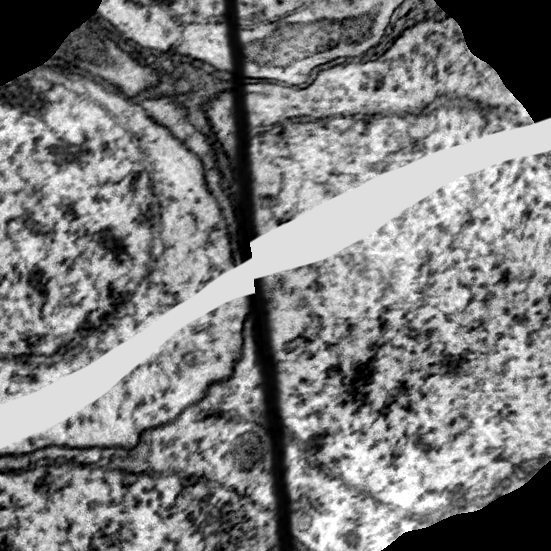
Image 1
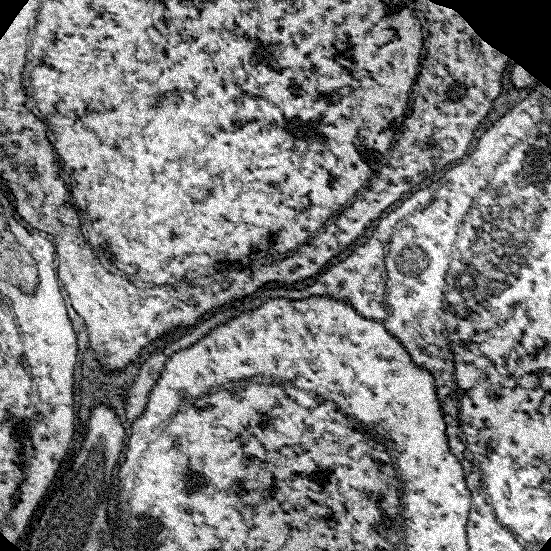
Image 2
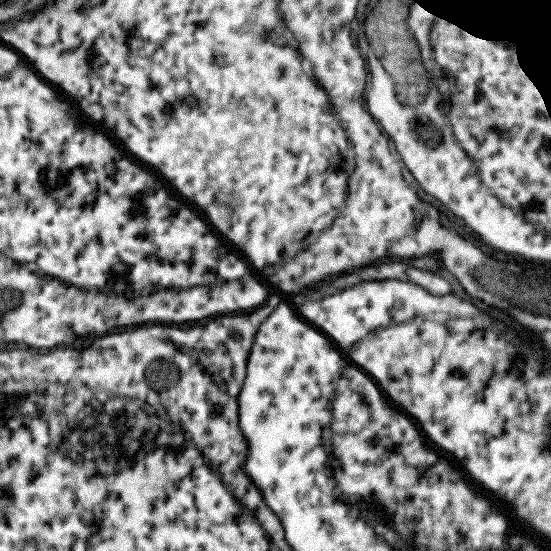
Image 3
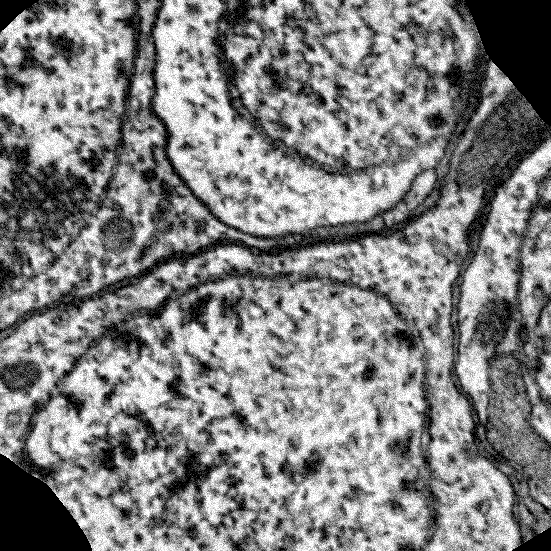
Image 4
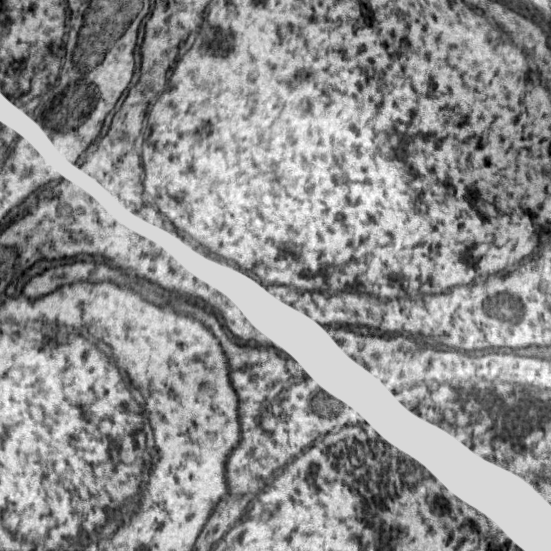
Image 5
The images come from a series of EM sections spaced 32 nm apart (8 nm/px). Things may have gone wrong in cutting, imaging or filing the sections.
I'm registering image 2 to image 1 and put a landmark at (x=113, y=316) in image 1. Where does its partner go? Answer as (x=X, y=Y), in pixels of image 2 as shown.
(x=336, y=400)

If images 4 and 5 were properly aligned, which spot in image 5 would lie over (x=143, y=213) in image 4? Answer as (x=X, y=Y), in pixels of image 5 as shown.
(x=293, y=406)

